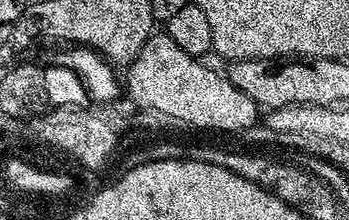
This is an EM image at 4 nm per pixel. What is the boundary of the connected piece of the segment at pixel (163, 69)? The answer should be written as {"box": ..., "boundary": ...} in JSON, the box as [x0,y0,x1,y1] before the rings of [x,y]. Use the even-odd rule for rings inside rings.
{"box":[125,32,257,132],"boundary":[[[153,32],[145,40],[143,50],[138,58],[126,67],[127,82],[125,78],[125,90],[131,93],[135,104],[141,104],[145,109],[157,108],[168,116],[175,118],[176,123],[184,122],[187,126],[196,126],[199,130],[241,130],[247,132],[257,122],[257,107],[241,88],[237,88],[228,80],[226,73],[214,70],[206,66],[206,61],[189,56],[166,32]]]}

